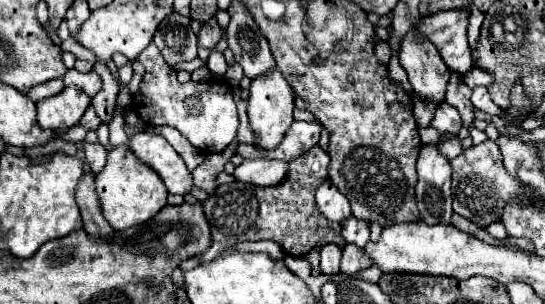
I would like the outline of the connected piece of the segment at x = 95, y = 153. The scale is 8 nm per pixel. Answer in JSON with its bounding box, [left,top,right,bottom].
[83,141,107,173]

